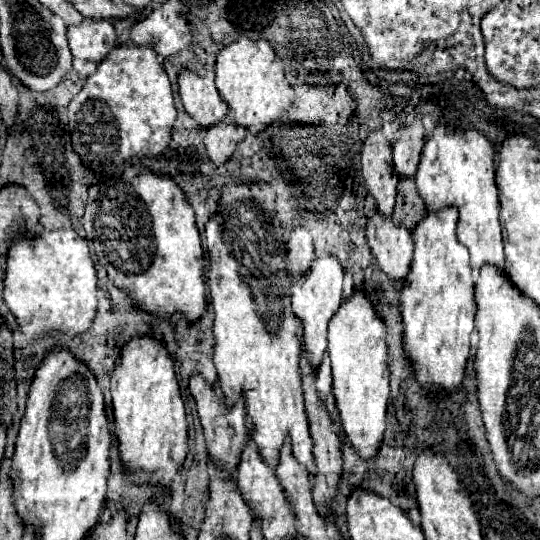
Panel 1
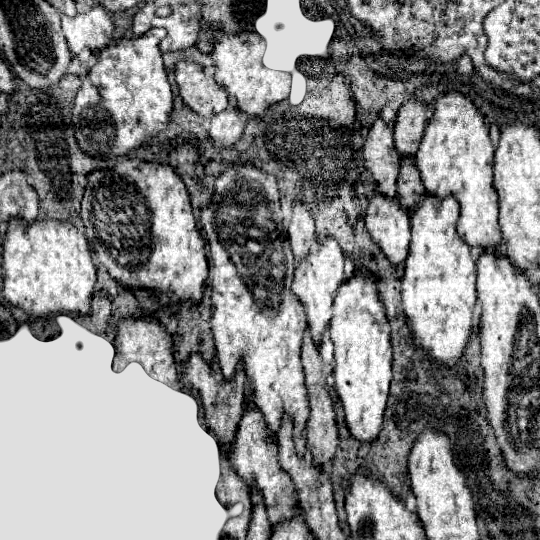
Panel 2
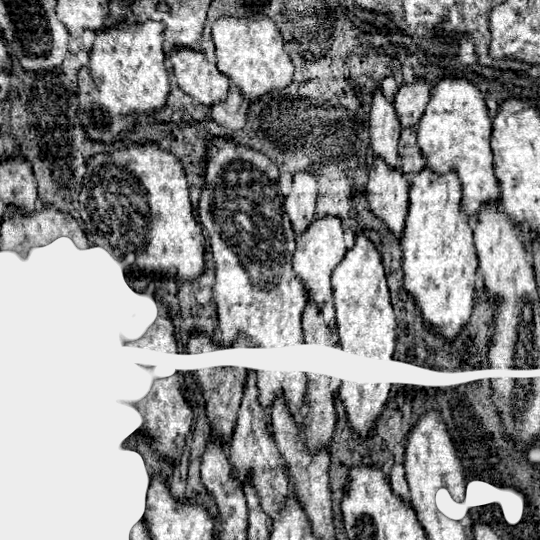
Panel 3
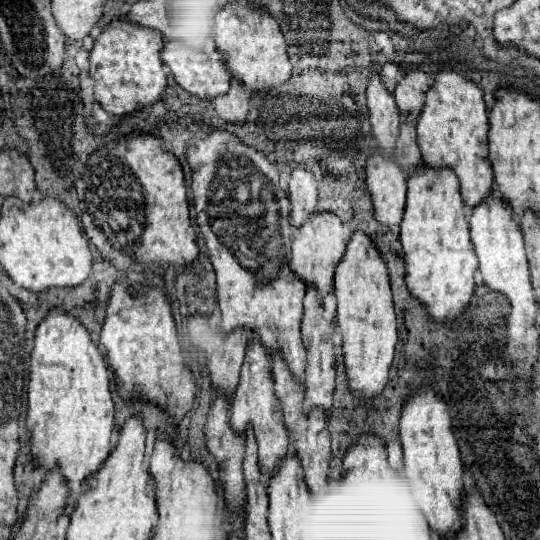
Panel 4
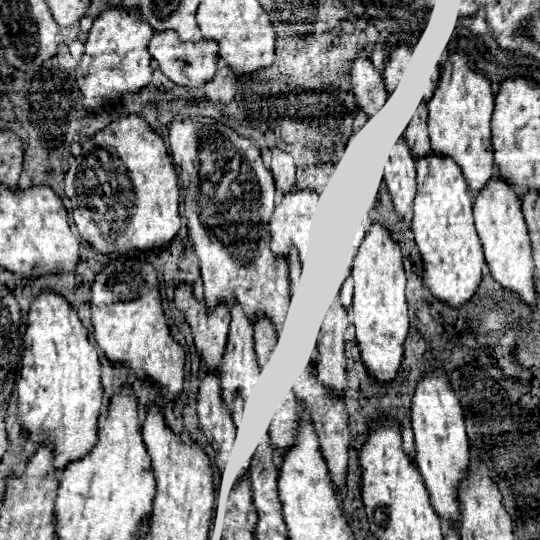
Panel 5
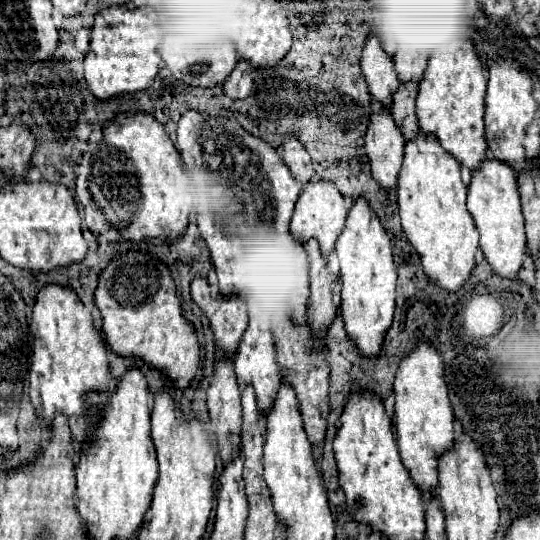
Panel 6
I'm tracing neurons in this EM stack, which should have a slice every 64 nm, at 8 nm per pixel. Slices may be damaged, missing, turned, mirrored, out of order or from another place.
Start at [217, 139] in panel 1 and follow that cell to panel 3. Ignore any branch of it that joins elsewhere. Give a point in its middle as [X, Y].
[232, 114]

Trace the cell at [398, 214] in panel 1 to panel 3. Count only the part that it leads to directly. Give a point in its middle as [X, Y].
[412, 161]

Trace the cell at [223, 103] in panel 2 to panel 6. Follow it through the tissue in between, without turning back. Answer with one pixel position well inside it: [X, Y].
[208, 65]

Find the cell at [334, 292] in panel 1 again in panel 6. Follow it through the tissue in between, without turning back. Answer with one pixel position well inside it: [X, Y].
[321, 211]

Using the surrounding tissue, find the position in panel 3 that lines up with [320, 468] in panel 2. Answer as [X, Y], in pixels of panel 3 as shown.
[319, 481]

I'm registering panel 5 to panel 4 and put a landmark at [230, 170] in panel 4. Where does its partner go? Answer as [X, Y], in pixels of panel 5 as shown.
[218, 165]

